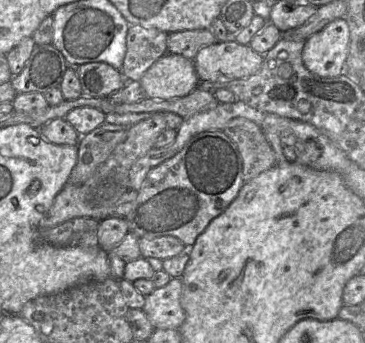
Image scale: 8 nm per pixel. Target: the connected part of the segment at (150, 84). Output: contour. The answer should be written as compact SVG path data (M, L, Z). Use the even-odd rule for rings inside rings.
M173 53L160 57L139 81L148 98L163 100L186 96L201 82L193 60Z

